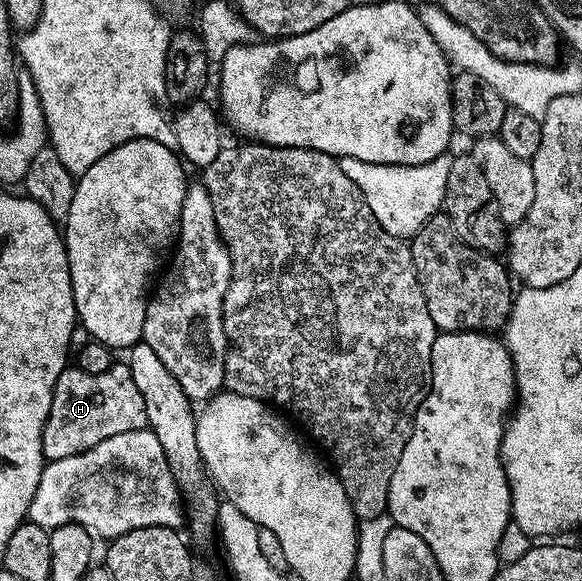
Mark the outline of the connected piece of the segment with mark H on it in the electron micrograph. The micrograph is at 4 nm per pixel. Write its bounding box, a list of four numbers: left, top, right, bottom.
[42,362,148,461]

